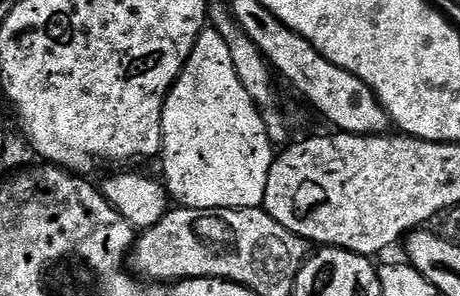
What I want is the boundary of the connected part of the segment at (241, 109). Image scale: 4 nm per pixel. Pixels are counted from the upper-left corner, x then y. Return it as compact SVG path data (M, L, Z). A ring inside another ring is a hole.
M212 27L203 29L182 73L170 88L162 112L162 173L166 176L167 191L181 208L261 209L265 206L264 191L268 187L268 171L276 156L276 145L270 140L270 126L262 113L252 95L248 95L248 87L240 83L240 75L236 75L224 35Z

